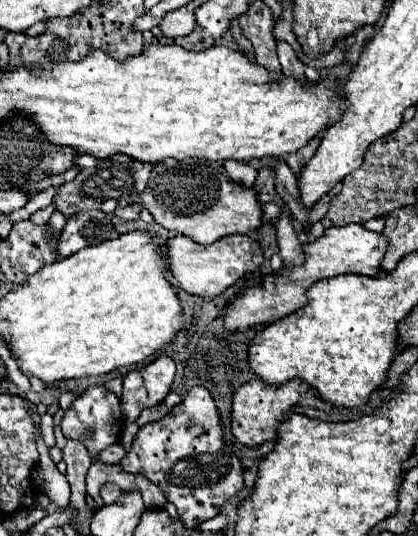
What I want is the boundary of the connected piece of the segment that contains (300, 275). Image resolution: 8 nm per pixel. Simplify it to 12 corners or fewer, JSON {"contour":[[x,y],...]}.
{"contour":[[358,223],[324,229],[304,261],[238,295],[226,331],[282,319],[312,283],[380,275],[386,237]]}

